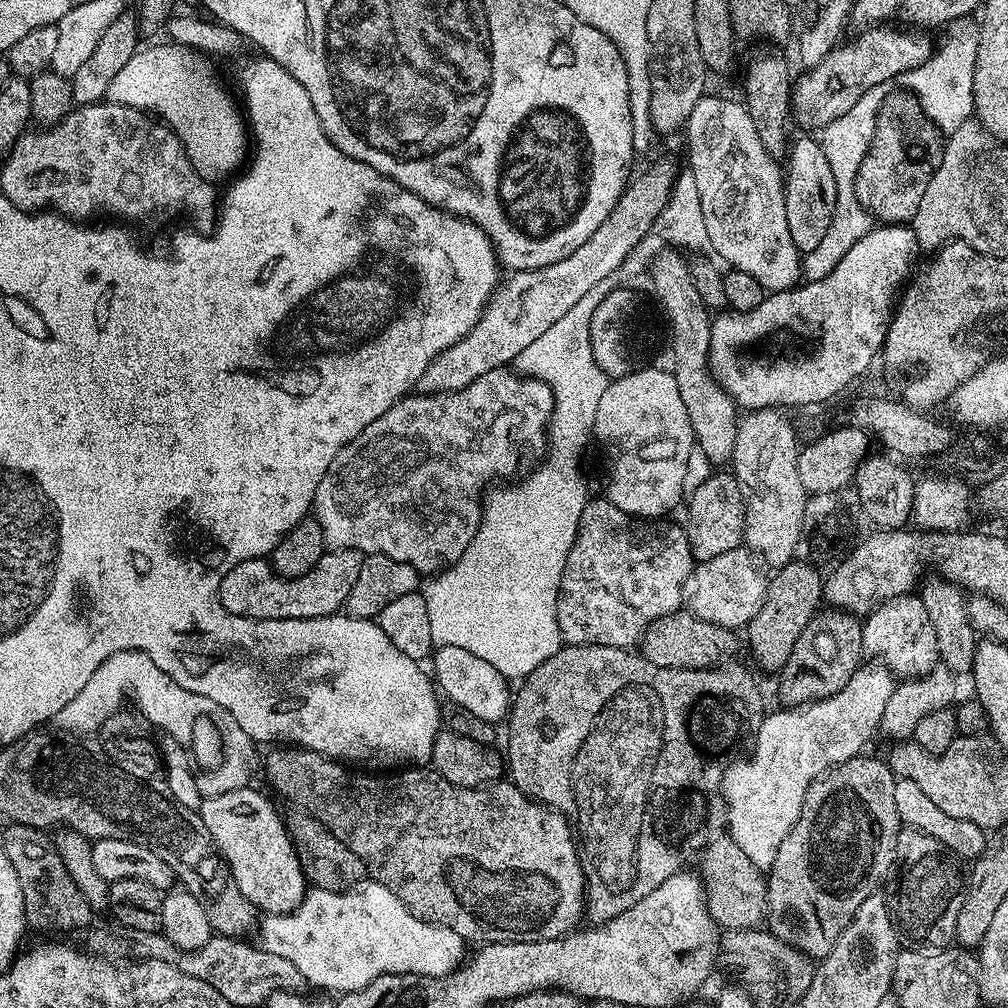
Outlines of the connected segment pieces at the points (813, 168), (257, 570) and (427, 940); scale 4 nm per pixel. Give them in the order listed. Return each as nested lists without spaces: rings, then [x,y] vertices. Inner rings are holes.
[[[804,134],[800,141],[791,145],[787,153],[786,179],[784,181],[784,201],[786,202],[786,222],[790,230],[790,238],[794,238],[794,246],[800,253],[814,250],[818,242],[822,242],[826,230],[832,225],[832,211],[836,205],[836,183],[830,170],[830,162],[826,162],[824,145],[819,139],[811,140],[811,135]]]
[[[353,548],[329,551],[302,578],[288,580],[272,569],[267,559],[236,564],[220,583],[220,605],[230,614],[251,620],[317,620],[319,616],[339,613],[348,603],[348,595],[362,570],[365,553]]]
[[[365,878],[355,886],[345,887],[343,892],[331,892],[325,888],[313,887],[311,890],[305,891],[302,902],[293,909],[292,912],[278,912],[268,914],[259,921],[258,933],[259,947],[264,951],[270,951],[271,954],[278,954],[279,957],[286,958],[297,970],[301,971],[302,978],[309,985],[313,984],[316,988],[333,988],[336,994],[362,990],[363,987],[371,982],[372,979],[378,978],[380,975],[432,975],[445,976],[448,972],[453,972],[455,968],[460,967],[465,959],[466,941],[458,934],[454,934],[454,930],[443,928],[441,924],[432,924],[428,920],[418,919],[414,913],[400,901],[385,884],[379,884],[377,880]]]

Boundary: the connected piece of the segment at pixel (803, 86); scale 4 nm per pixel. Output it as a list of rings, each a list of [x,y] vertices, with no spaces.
[[[873,26],[867,30],[861,31],[857,40],[841,43],[833,48],[830,54],[826,54],[826,58],[819,60],[813,68],[807,69],[803,73],[804,77],[795,81],[792,90],[792,100],[790,103],[790,116],[794,121],[804,127],[804,130],[812,130],[808,128],[816,128],[822,130],[830,122],[834,122],[838,118],[842,118],[842,114],[846,114],[846,110],[850,110],[850,106],[854,106],[859,100],[870,91],[879,89],[879,84],[884,84],[887,80],[892,80],[895,76],[900,76],[903,72],[907,74],[915,73],[917,70],[923,69],[925,65],[931,61],[934,55],[934,43],[927,31],[924,30],[908,30],[912,32],[903,32],[900,28],[888,28],[892,26]]]

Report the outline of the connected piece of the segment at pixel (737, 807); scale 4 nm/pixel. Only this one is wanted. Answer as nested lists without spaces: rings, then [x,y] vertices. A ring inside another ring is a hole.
[[[868,663],[858,669],[854,678],[838,690],[838,694],[811,700],[809,704],[784,706],[779,709],[781,712],[772,712],[768,717],[765,715],[751,745],[752,753],[745,760],[733,759],[724,772],[724,801],[728,804],[726,832],[756,868],[767,870],[772,867],[778,846],[782,846],[786,834],[790,834],[810,785],[836,765],[861,755],[867,749],[864,747],[868,739],[877,735],[882,710],[886,710],[886,702],[890,702],[890,694],[895,690],[897,681],[883,663]]]

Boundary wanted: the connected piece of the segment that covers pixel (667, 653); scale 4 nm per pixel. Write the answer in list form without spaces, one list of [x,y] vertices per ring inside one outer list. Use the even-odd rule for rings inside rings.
[[[688,610],[673,612],[654,621],[644,632],[638,651],[645,660],[663,668],[707,670],[717,663],[720,652],[732,652],[736,648],[737,633],[731,628],[720,628],[714,622],[699,620]]]

